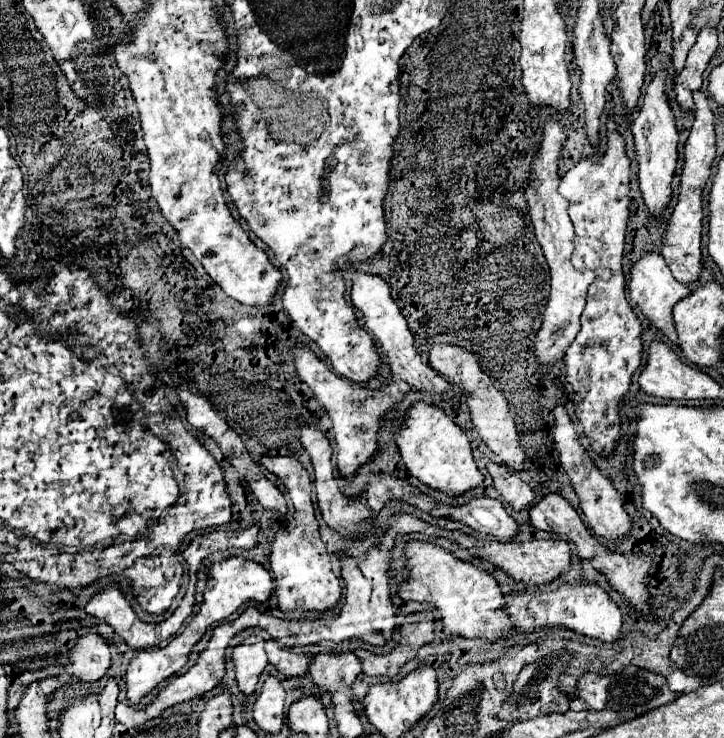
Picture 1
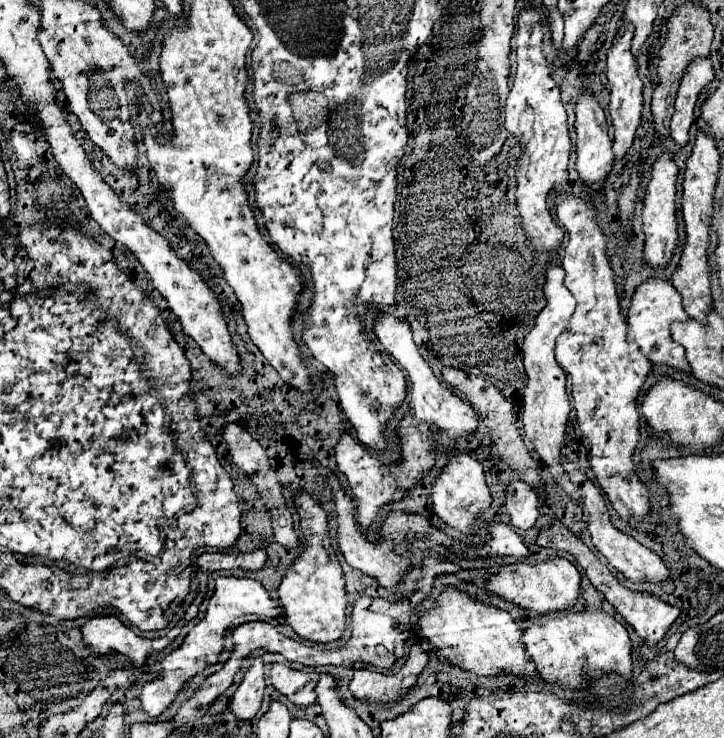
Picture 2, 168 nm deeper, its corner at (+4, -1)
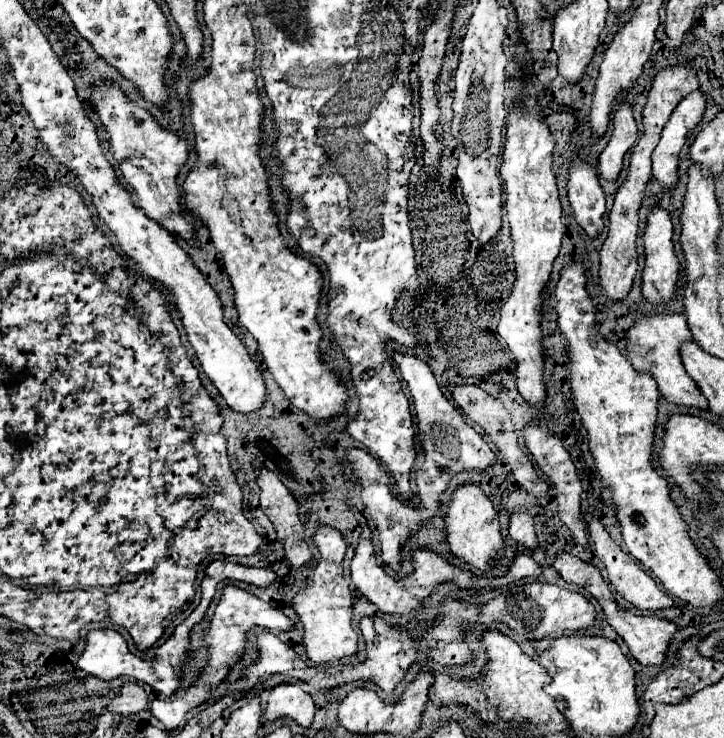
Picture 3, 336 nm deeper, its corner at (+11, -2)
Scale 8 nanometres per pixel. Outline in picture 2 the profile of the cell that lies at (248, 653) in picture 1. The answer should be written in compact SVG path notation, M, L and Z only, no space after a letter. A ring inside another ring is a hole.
M261 657L253 659L251 669L247 669L241 685L231 699L231 711L239 721L251 721L261 709L265 697L265 667Z

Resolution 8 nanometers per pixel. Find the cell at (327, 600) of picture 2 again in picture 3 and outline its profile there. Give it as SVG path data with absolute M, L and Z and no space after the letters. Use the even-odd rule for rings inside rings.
M322 524L316 530L316 536L312 538L316 542L316 548L320 552L320 562L314 566L312 578L306 582L306 586L292 598L292 608L298 614L300 626L302 626L302 646L306 648L306 656L316 662L334 662L344 656L356 654L356 642L358 634L352 628L352 590L348 588L348 582L342 574L342 560L346 554L346 542L342 534Z

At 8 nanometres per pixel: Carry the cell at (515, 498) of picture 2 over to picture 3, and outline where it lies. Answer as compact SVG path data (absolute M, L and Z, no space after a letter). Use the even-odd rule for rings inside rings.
M516 510L512 516L510 516L510 528L508 528L510 536L524 544L526 548L536 548L536 534L534 534L534 522L532 522L532 516L526 512L526 510Z

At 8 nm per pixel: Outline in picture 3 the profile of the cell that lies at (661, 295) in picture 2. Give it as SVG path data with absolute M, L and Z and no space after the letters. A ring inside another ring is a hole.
M656 312L652 316L644 316L634 326L628 328L628 332L626 332L626 342L628 342L626 356L632 362L632 366L636 366L636 370L652 374L652 378L658 382L660 394L664 394L670 402L706 408L708 402L706 402L704 394L700 392L696 382L686 374L682 360L680 360L680 354L678 354L680 342L690 340L690 338L692 338L692 334L688 330L684 314L674 314L674 312L658 314Z

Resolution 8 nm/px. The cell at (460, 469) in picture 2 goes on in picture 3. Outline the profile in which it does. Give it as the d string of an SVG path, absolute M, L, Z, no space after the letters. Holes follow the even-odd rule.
M472 482L468 484L460 484L448 502L448 512L444 516L444 528L446 528L446 542L450 546L450 550L466 560L468 564L480 568L480 570L488 570L490 566L494 566L496 560L502 558L502 536L500 536L500 522L498 522L498 514L492 506L492 502L486 498L486 494Z

